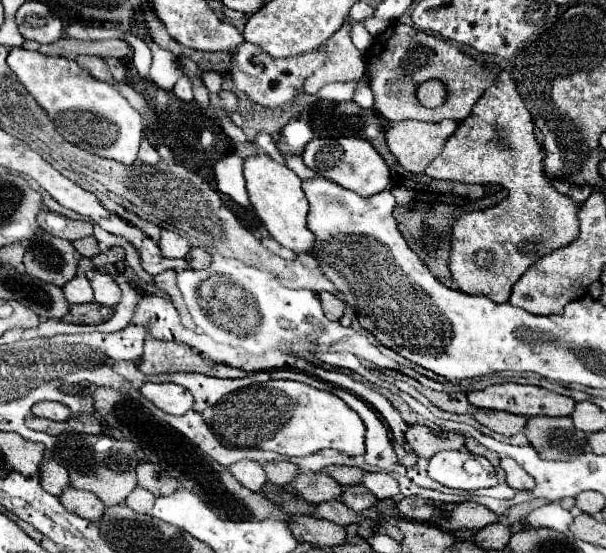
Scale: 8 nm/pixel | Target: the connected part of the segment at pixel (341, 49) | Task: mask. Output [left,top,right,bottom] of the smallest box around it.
[305,21,365,93]

